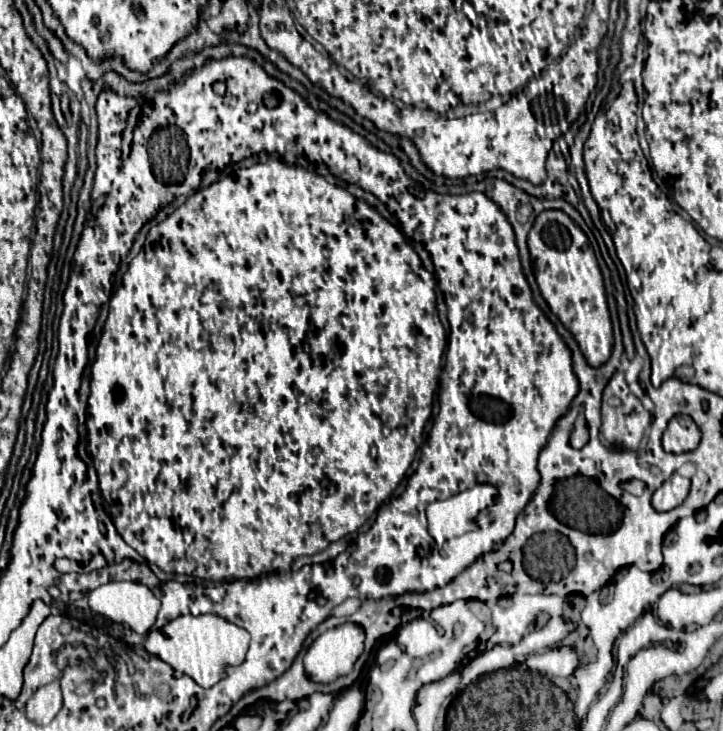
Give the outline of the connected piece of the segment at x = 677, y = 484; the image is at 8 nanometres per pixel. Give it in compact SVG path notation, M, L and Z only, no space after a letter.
M672 474L654 494L652 494L652 506L658 512L666 512L672 510L676 506L680 506L690 490L690 480L680 476L680 474Z

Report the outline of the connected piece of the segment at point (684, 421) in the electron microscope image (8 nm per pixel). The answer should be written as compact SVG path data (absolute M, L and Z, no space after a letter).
M676 416L668 422L668 428L662 436L662 446L666 452L680 454L696 450L700 444L700 430L690 416Z

